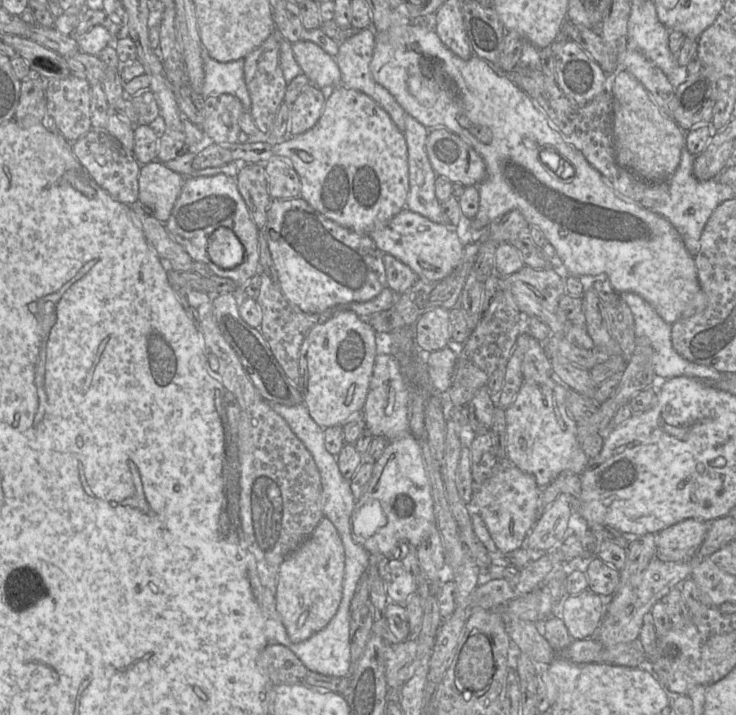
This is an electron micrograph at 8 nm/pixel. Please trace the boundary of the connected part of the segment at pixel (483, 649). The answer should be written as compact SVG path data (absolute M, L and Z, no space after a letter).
M473 635L460 652L455 676L457 685L472 693L484 689L496 671L492 646L482 635Z

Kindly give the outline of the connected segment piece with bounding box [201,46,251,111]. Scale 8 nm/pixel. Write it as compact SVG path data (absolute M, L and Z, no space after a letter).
M203 46L201 57L205 74L201 95L206 98L230 94L241 101L245 111L249 111L251 100L244 80L244 59L219 62L212 59Z

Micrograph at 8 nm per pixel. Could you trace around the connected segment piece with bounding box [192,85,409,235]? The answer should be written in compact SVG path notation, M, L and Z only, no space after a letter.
M342 85L333 89L330 95L327 96L323 112L314 127L308 131L297 135L288 136L281 142L277 144L270 144L266 142L245 142L245 143L231 143L231 144L218 144L212 143L208 147L200 151L192 162L192 169L194 171L199 171L201 169L210 167L219 167L230 162L246 162L246 163L265 163L271 157L284 157L287 158L297 174L299 175L301 181L301 191L300 196L316 211L321 213L326 218L338 223L339 225L351 229L359 234L369 235L370 232L383 228L394 216L406 208L406 199L409 192L409 175L408 175L408 149L404 134L399 131L397 126L391 120L388 113L379 106L372 98L368 95L344 87Z

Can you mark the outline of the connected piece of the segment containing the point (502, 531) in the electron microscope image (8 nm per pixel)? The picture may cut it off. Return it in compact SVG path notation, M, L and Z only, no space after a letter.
M499 459L494 473L473 491L469 506L480 515L496 547L504 555L523 546L539 517L541 491L534 476L518 469L509 459Z

